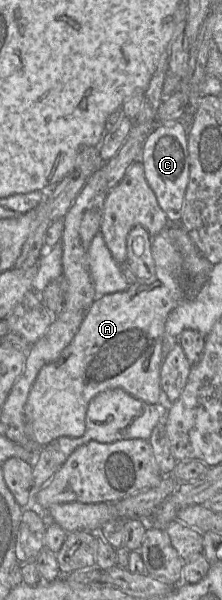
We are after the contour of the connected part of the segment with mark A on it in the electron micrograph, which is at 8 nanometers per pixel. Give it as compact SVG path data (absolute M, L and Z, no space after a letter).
M169 225L152 236L151 252L155 266L155 281L152 284L136 281L125 291L96 297L85 312L82 323L68 346L55 361L39 371L25 405L27 435L38 446L45 446L62 436L82 436L85 432L88 404L104 391L122 389L147 404L161 403L161 348L165 322L172 310L183 300L183 258L170 237Z

